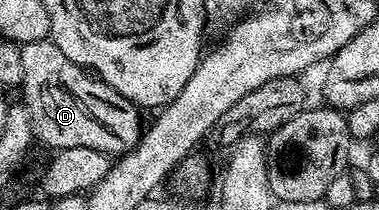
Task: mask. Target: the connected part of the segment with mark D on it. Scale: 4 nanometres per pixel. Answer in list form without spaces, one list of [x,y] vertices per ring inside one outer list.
[[[51,38],[39,39],[33,43],[25,43],[20,47],[20,52],[22,53],[22,65],[24,66],[24,71],[22,72],[22,94],[24,94],[24,96],[22,96],[22,102],[24,106],[28,108],[28,112],[32,118],[32,130],[35,138],[39,140],[39,142],[41,139],[46,146],[52,147],[51,149],[59,149],[62,147],[66,149],[78,149],[79,147],[82,149],[98,149],[103,155],[109,157],[123,156],[136,146],[136,142],[139,141],[142,134],[142,126],[140,127],[141,112],[135,103],[132,103],[126,97],[122,97],[122,93],[118,93],[109,83],[105,83],[103,79],[93,77],[85,68],[80,67],[76,63],[72,63],[70,57],[66,57],[66,53],[62,53],[62,49],[58,49],[58,45],[52,43]]]

